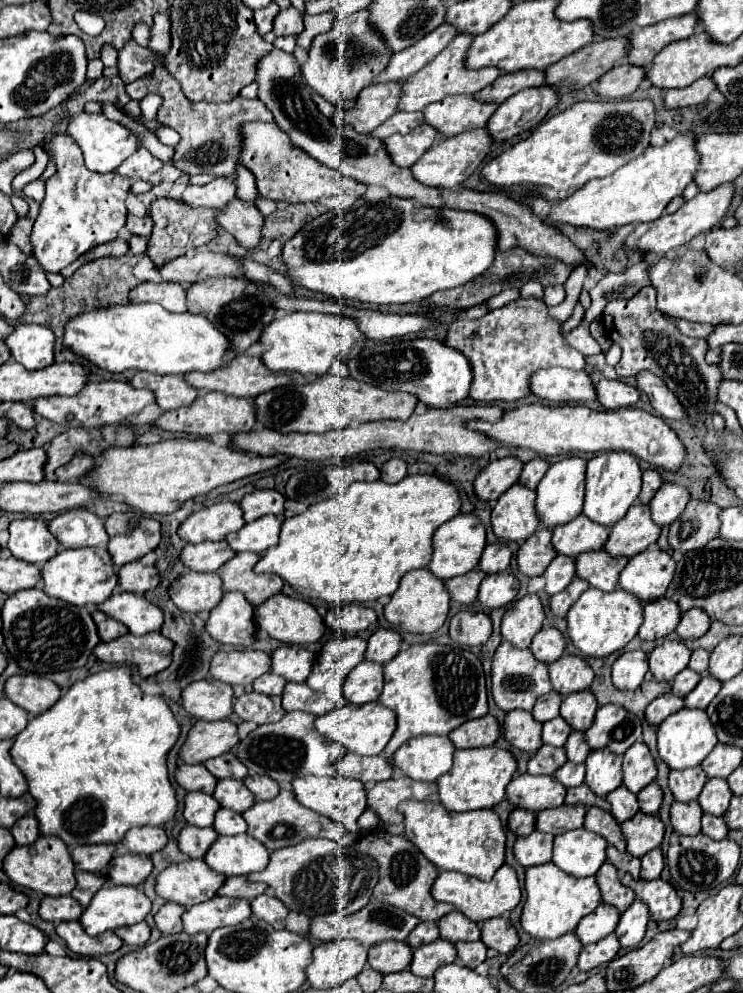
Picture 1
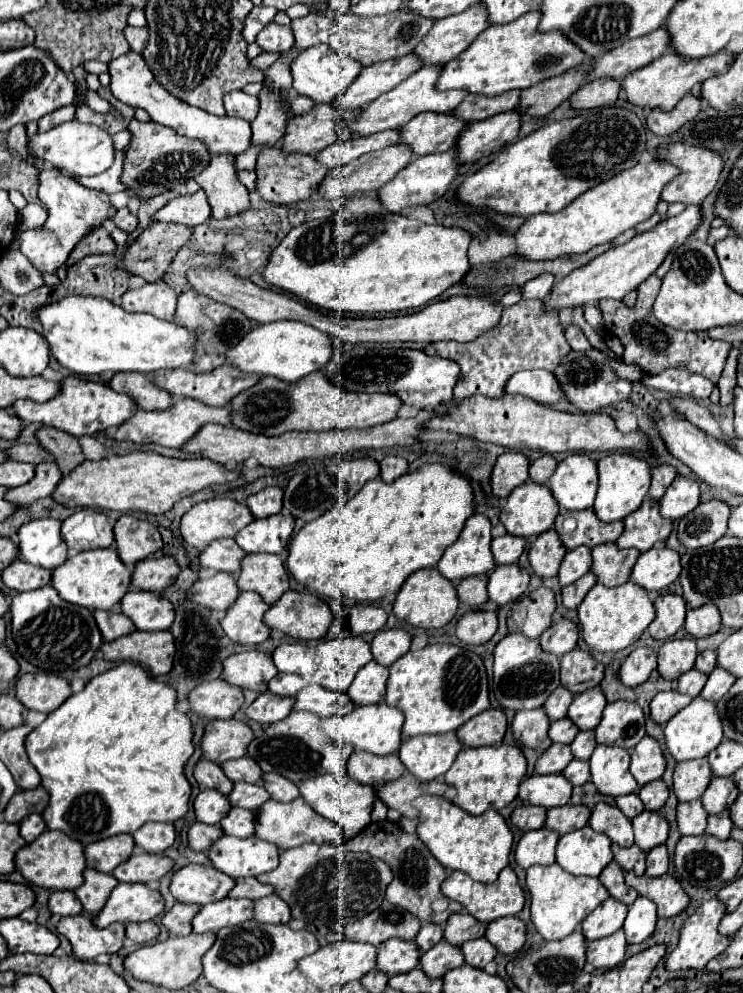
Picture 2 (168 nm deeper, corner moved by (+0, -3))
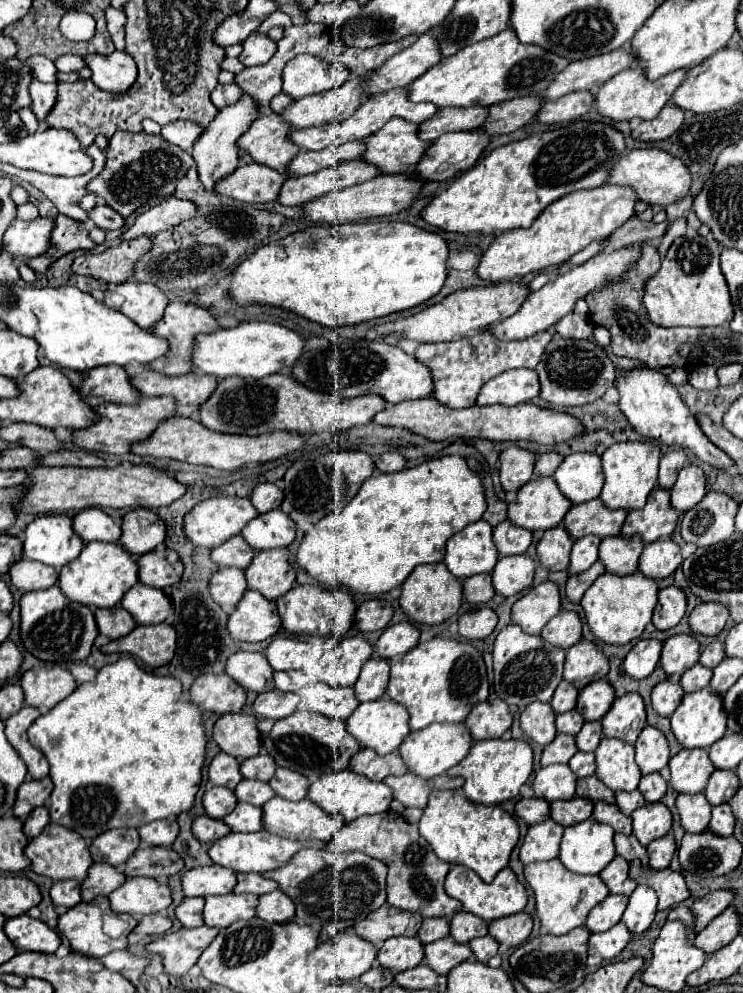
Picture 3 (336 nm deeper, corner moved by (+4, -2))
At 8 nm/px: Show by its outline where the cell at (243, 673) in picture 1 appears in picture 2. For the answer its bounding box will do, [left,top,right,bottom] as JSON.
[223,651,277,691]

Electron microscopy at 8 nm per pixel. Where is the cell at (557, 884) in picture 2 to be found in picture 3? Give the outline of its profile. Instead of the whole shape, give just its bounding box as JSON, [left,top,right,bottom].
[525,858,607,934]

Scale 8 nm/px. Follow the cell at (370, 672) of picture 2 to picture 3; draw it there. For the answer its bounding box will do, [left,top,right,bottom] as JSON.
[355,658,389,702]

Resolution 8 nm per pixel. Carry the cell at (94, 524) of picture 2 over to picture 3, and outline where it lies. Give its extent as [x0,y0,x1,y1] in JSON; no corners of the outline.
[73,508,121,542]

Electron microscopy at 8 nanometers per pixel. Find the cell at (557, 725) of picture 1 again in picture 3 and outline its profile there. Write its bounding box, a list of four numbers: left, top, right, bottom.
[555,710,585,736]

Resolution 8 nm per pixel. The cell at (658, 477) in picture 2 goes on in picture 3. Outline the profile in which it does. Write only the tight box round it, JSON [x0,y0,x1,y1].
[659,450,687,490]

